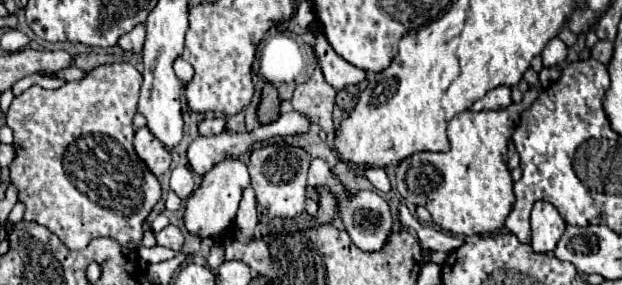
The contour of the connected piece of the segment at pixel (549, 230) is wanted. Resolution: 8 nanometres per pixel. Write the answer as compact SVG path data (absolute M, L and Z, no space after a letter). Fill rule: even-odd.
M536 201L532 209L532 239L530 247L534 253L554 251L560 235L564 233L566 223L558 215L556 207L546 201Z

